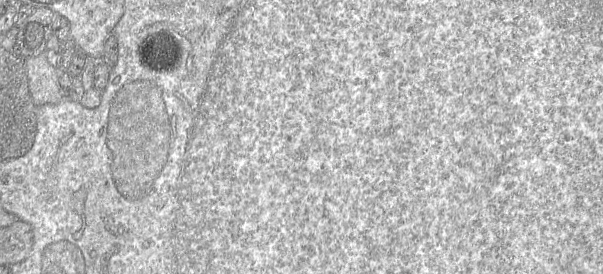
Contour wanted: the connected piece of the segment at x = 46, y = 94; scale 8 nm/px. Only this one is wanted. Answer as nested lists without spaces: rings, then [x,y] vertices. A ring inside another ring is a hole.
[[[45,52],[25,58],[31,96],[36,105],[57,104],[63,99],[57,68],[46,59]]]

